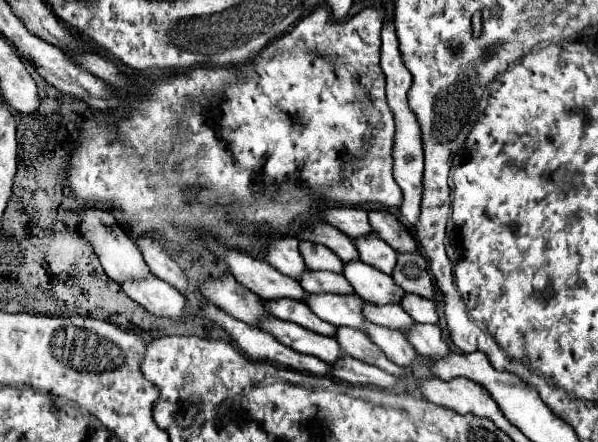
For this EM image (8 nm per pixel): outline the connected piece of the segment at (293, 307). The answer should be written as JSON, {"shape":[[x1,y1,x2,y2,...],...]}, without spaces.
{"shape":[[276,299,276,301,264,301,264,303,268,305,268,313,272,313,276,319,298,323,310,331,316,331,316,333,328,335,328,337,334,337,334,333,336,333,336,327,318,319,302,301]]}

